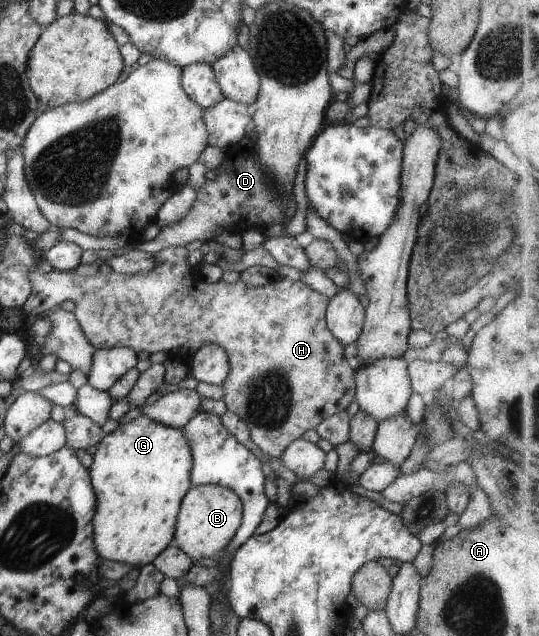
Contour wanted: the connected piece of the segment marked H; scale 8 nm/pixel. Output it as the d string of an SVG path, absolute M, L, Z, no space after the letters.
M171 246L156 251L153 255L153 267L146 272L139 272L136 274L118 274L115 272L106 273L106 275L97 272L92 276L83 277L77 275L73 270L68 272L60 272L57 270L50 271L50 273L42 273L39 268L35 268L29 274L29 281L31 282L31 293L26 299L20 309L23 311L25 318L36 319L52 307L58 306L63 300L69 300L73 302L73 315L80 330L86 340L94 350L101 348L120 348L124 347L132 349L136 354L141 351L146 353L164 353L167 357L184 357L184 355L194 354L202 345L213 344L220 347L227 358L230 374L229 379L222 383L222 398L226 404L228 412L235 413L246 424L248 431L250 432L250 440L260 448L263 454L269 458L278 458L284 449L290 445L290 443L307 430L313 429L320 421L323 421L326 417L335 415L342 412L355 398L355 382L352 369L346 364L343 357L343 348L331 337L325 325L325 312L329 303L329 300L313 291L308 285L305 285L301 281L288 281L286 279L275 277L266 281L265 285L251 287L244 281L237 279L232 285L224 283L222 279L219 279L215 283L206 283L203 279L194 277L194 271L192 267L188 265L186 258L188 251L184 246Z

